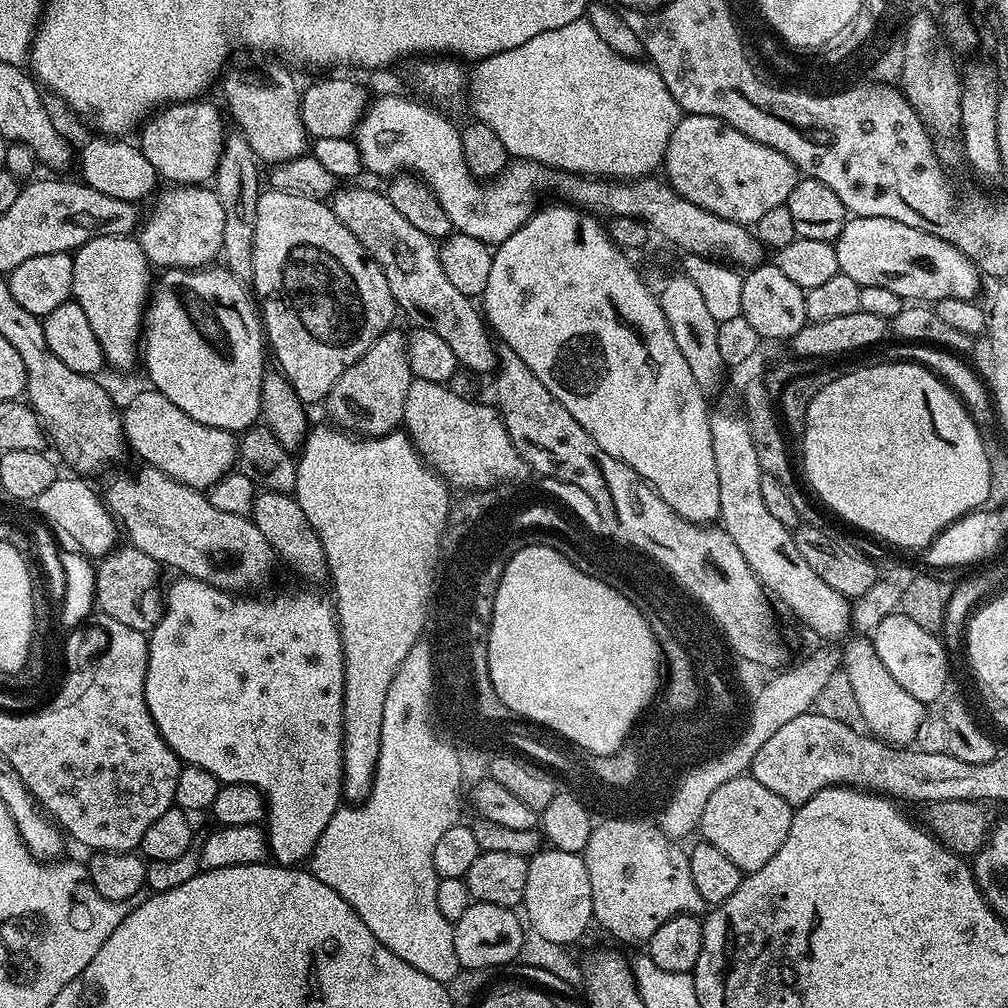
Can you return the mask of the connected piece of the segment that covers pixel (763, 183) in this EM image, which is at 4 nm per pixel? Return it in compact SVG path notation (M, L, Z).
M691 114L681 115L678 126L674 126L663 167L668 168L667 183L678 196L694 202L694 206L702 206L702 210L710 210L710 214L718 214L718 218L739 220L745 226L754 226L762 214L785 207L798 179L798 169L786 154L742 134L718 118Z

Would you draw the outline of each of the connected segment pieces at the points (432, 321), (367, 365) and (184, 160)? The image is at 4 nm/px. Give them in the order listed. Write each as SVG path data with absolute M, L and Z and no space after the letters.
M348 184L339 187L330 198L330 207L339 221L356 238L364 251L378 262L383 273L386 274L387 285L390 286L391 296L395 298L397 307L412 320L417 327L434 331L438 337L449 343L457 363L469 373L478 375L493 373L498 364L498 352L490 342L491 333L479 310L474 306L475 301L451 285L450 278L446 277L445 268L441 266L439 247L432 237L423 234L422 230L413 225L393 205L385 193L362 188L359 184Z
M396 331L383 332L366 354L362 354L358 362L354 362L338 382L334 382L326 401L328 416L332 419L329 421L339 422L353 433L365 436L383 436L403 425L406 394L410 394L414 377L408 361L405 333Z
M197 98L186 100L179 104L170 104L153 113L139 129L138 147L142 154L146 154L146 162L154 166L157 177L172 186L204 186L216 175L216 167L222 158L226 127L220 112L212 104L207 104L207 99Z

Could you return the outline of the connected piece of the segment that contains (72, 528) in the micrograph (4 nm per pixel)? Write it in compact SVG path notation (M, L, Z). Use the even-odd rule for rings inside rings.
M75 475L65 478L58 478L48 486L48 492L44 492L44 496L36 505L44 511L44 516L48 516L50 521L50 530L53 537L68 535L73 540L75 547L83 552L89 558L103 558L117 547L116 532L118 536L118 525L115 516L108 510L108 505L104 503L101 493L95 492L90 485L87 484L87 479L77 478Z

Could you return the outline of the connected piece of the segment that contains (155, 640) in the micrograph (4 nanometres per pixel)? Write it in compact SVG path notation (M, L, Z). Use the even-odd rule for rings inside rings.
M193 576L176 579L180 580L174 581L169 588L166 588L164 613L148 636L148 665L146 666L144 697L146 698L146 706L150 710L150 718L154 718L154 726L158 726L158 734L162 734L166 746L170 746L170 750L174 750L174 754L184 764L193 764L202 770L208 770L210 774L214 774L214 778L220 780L221 784L248 784L252 788L257 788L259 792L263 792L266 797L266 835L271 859L275 863L285 866L303 865L316 848L322 830L326 830L326 822L330 822L330 818L336 813L337 808L341 807L344 791L344 650L342 648L342 638L340 637L340 626L336 622L336 609L333 601L329 597L327 600L320 593L320 590L312 590L316 592L280 592L277 596L266 597L265 600L243 600L240 597L243 595L237 594L235 591L216 588L212 584L196 580Z

